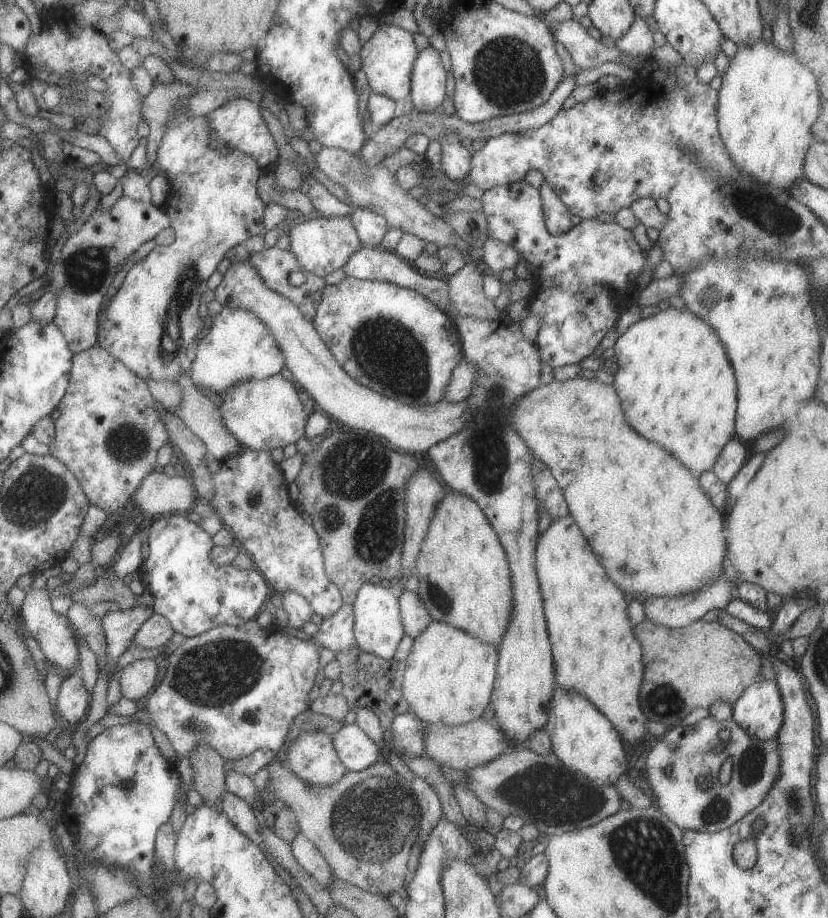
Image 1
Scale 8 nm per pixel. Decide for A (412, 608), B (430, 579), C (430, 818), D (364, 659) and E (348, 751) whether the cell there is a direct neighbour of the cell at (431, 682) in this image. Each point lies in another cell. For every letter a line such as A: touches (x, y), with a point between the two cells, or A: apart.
A: touches (422, 630)
B: touches (465, 631)
C: apart
D: touches (400, 688)
E: apart

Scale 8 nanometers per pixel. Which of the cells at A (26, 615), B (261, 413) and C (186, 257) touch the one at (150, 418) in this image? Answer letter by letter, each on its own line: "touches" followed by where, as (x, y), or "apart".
A: apart
B: apart
C: touches (120, 361)

